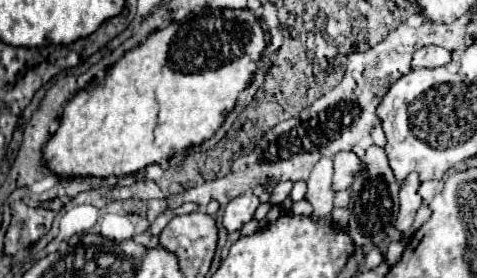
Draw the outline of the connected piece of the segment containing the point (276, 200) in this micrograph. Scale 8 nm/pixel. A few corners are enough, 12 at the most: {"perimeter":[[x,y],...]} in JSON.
{"perimeter":[[293,183],[275,185],[269,197],[271,205],[281,205]]}

